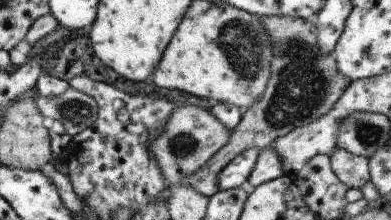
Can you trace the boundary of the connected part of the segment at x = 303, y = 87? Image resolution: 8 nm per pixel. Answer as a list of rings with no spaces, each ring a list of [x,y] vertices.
[[[290,16],[262,17],[262,25],[266,25],[268,35],[274,43],[274,59],[272,59],[272,77],[268,89],[256,105],[252,105],[243,115],[242,122],[232,135],[230,143],[226,145],[208,164],[198,173],[186,179],[208,198],[219,193],[218,179],[220,173],[228,167],[236,157],[247,152],[252,147],[262,150],[272,146],[280,137],[289,135],[294,129],[305,127],[310,123],[330,113],[344,91],[353,81],[344,77],[338,71],[338,63],[334,53],[320,53],[318,47],[318,30],[314,20],[299,19]]]

